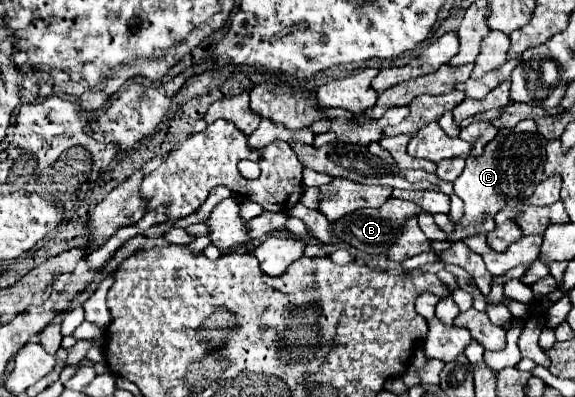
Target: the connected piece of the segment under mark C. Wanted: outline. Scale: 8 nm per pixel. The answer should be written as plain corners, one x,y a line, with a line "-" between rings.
527,119
521,121
517,127
499,131
497,137
485,147
485,153
481,157
467,157
467,165
463,173
453,181
455,195
463,199
465,203
465,215
463,219
455,225
455,233
447,235
443,233
432,214
423,211
418,215
418,223
421,231
427,235
429,241
463,241
465,237
479,235
479,233
489,233
495,229
493,215
501,211
503,207
517,207
521,205
533,191
535,187
543,181
543,163
545,163
545,145
547,141
543,135
537,131
535,121

